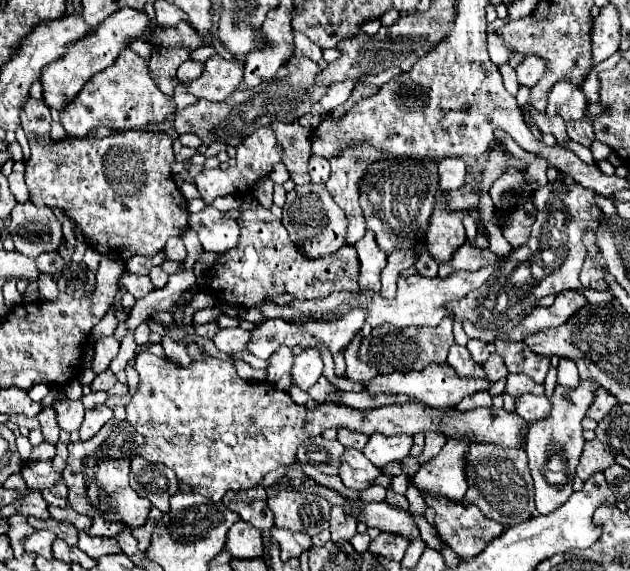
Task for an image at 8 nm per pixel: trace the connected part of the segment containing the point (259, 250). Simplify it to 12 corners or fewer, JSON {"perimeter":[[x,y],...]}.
{"perimeter":[[264,207],[210,271],[216,297],[304,323],[272,297],[358,291],[358,255],[306,259]]}

